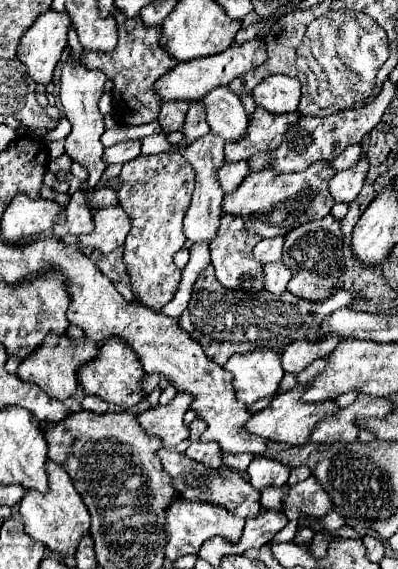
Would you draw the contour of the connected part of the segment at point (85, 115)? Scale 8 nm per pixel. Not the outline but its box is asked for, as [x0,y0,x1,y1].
[60,59,106,191]

